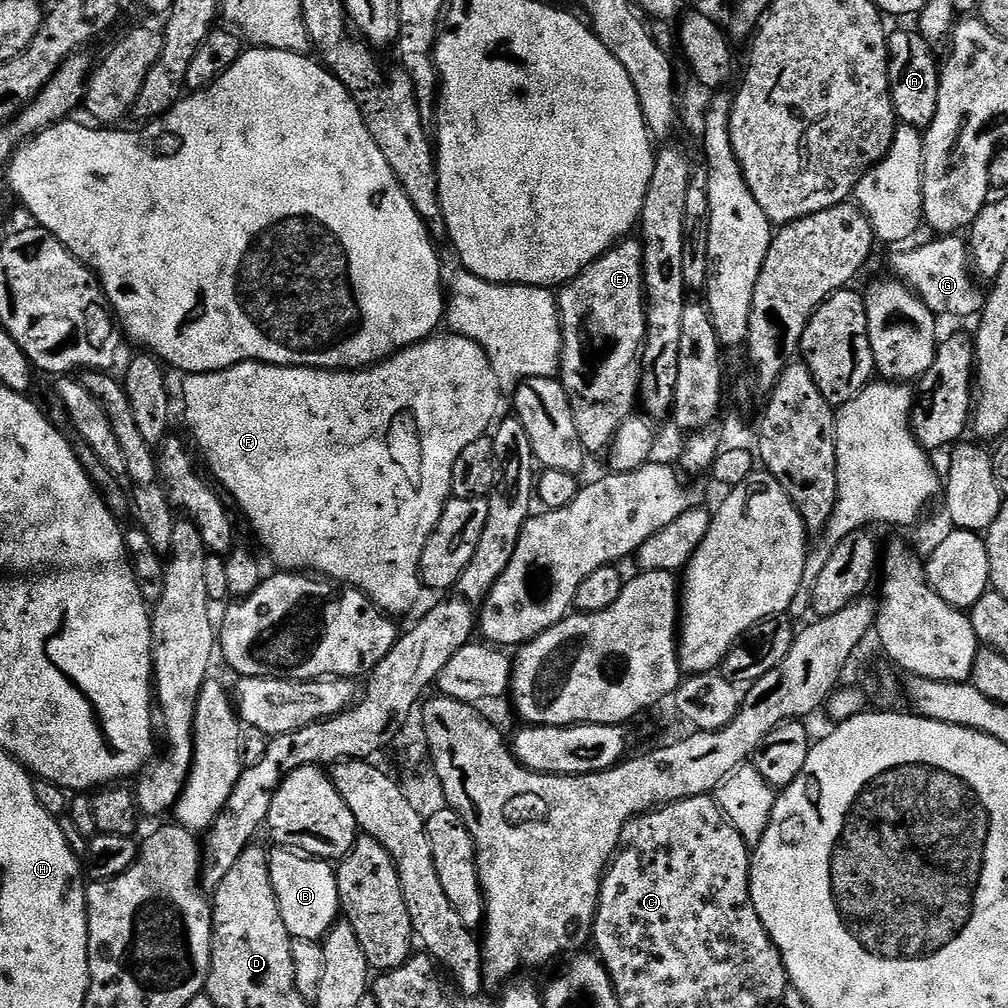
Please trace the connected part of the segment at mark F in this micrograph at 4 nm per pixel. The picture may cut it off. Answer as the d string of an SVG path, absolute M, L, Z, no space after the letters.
M433 334L427 340L403 348L401 352L394 353L387 360L381 360L370 368L287 368L284 364L262 364L247 360L245 364L235 364L217 372L197 372L189 375L184 384L184 416L188 419L189 430L192 431L191 439L194 444L196 439L195 447L198 452L200 447L199 455L202 460L204 455L204 460L208 463L207 471L216 475L215 483L236 499L237 506L252 523L257 538L264 543L265 550L277 564L275 567L290 572L315 574L337 585L357 588L393 618L400 618L403 612L410 611L420 600L422 550L452 496L454 462L458 462L458 454L462 454L462 450L466 450L470 442L482 438L493 427L502 399L494 366L490 366L490 358L477 340L455 334L440 335Z

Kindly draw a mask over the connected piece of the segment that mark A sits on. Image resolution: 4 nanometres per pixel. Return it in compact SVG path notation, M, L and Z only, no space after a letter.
M919 30L896 33L893 31L889 35L888 81L890 82L890 98L896 111L897 121L908 130L923 130L928 128L930 122L934 122L934 114L938 114L938 86L940 85L941 65L938 63L938 56L936 60L936 56L932 52L935 52L933 45L928 44L926 38L922 38Z

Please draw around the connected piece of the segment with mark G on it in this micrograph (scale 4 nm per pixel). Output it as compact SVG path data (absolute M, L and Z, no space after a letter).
M953 234L932 239L936 240L921 248L898 253L892 260L891 275L901 284L907 284L937 317L944 318L947 312L952 316L979 317L984 311L986 292L983 287L979 288L981 285L970 267L970 253L965 237Z

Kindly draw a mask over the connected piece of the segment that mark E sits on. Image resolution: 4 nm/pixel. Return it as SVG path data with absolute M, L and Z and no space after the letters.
M625 238L599 256L558 292L564 349L560 352L558 379L570 398L578 438L585 453L607 453L622 422L633 415L640 395L640 357L648 336L648 305L644 295L644 246L639 239Z

